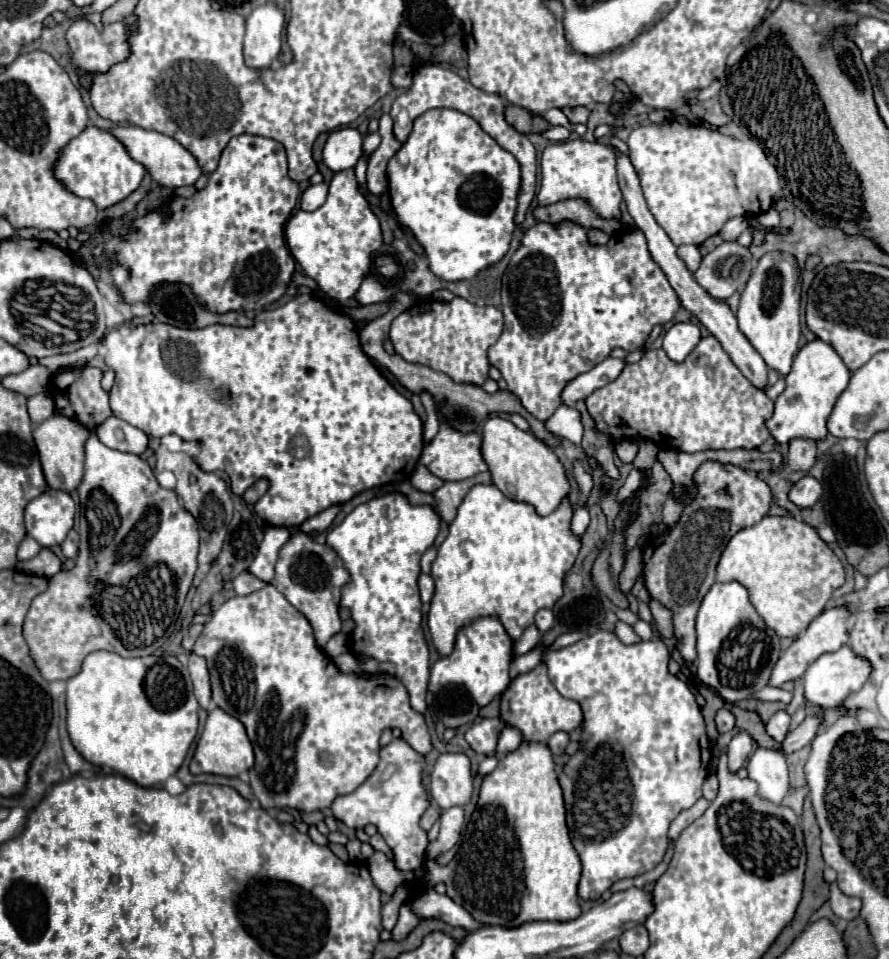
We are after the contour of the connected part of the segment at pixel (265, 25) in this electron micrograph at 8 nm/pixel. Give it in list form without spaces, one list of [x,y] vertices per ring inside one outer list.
[[[274,1],[252,11],[252,15],[246,19],[244,37],[244,57],[248,67],[264,69],[276,61],[282,45],[284,21],[284,9]]]

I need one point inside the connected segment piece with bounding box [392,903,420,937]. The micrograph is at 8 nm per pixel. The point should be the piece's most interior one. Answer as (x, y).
(407, 921)

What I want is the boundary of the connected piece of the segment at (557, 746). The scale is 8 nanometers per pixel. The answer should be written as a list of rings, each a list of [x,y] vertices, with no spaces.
[[[564,731],[554,733],[554,735],[546,741],[546,745],[550,747],[550,751],[552,751],[554,755],[562,755],[562,753],[564,753],[564,747],[568,745],[568,733],[564,733]]]

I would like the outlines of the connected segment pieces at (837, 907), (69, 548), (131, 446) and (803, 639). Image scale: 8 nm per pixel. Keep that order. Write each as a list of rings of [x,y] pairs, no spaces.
[[[836,883],[830,885],[830,907],[834,911],[834,915],[838,919],[846,919],[846,921],[852,921],[858,917],[860,913],[860,907],[862,907],[862,901],[856,899],[856,897],[848,897],[844,895]]]
[[[72,529],[70,533],[68,533],[68,537],[66,537],[66,541],[62,543],[62,551],[64,551],[64,555],[66,557],[76,557],[76,553],[78,553],[78,541],[80,541],[80,537],[78,537],[78,533]]]
[[[108,417],[102,425],[98,425],[96,435],[104,445],[126,453],[140,455],[148,447],[146,433],[118,417]]]
[[[834,607],[834,609],[828,609],[824,611],[822,615],[818,615],[804,633],[800,633],[796,637],[796,641],[792,641],[792,645],[780,655],[778,663],[774,665],[772,669],[772,675],[770,675],[770,681],[768,685],[770,687],[780,687],[782,683],[786,681],[794,681],[798,677],[802,677],[806,673],[806,669],[824,653],[834,653],[838,651],[846,641],[848,641],[848,631],[850,631],[850,611],[846,607]]]

